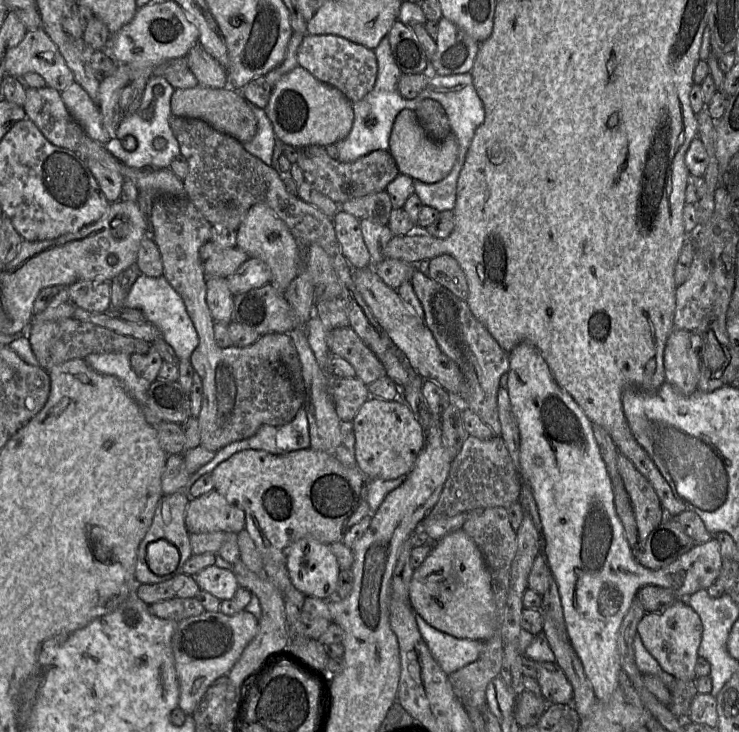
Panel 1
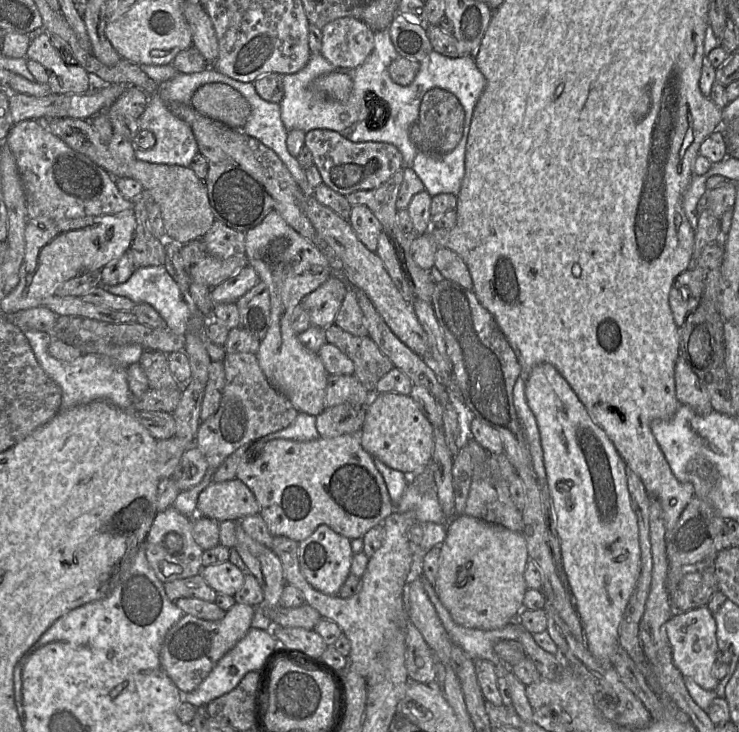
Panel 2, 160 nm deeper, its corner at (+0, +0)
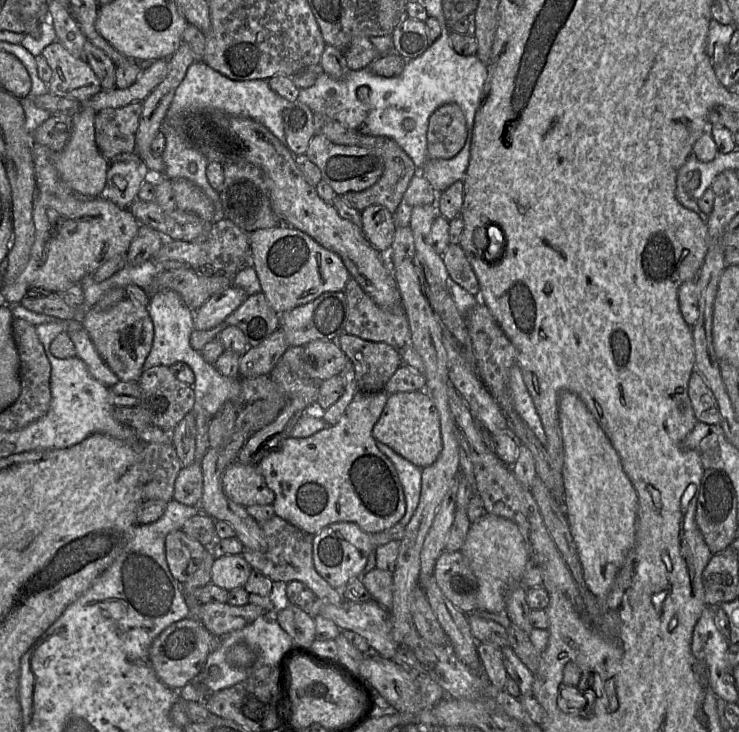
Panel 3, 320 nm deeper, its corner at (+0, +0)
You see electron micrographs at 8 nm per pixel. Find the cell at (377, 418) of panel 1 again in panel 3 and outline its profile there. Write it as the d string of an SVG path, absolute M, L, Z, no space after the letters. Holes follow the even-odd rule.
M426 390L389 394L385 407L373 427L372 435L376 441L388 445L421 468L431 465L443 447L439 411Z

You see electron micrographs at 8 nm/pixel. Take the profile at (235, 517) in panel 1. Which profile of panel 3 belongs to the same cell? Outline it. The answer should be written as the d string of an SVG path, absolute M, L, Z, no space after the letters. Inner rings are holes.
M234 461L223 472L222 487L230 500L244 507L272 504L275 499L275 493L268 487L257 464L244 465Z

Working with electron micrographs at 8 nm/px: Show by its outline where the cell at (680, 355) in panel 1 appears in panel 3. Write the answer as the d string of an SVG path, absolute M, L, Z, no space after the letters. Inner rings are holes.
M696 369L691 374L688 393L697 420L707 424L720 425L721 415L718 402L705 378Z

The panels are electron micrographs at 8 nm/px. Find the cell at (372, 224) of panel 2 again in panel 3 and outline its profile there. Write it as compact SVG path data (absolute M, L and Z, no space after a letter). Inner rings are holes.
M371 205L361 212L361 231L369 243L380 253L386 254L391 248L396 231L394 214L381 205Z

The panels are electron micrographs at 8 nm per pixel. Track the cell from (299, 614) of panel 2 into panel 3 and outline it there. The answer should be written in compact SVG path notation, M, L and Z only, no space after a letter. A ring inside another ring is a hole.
M211 602L200 604L198 620L216 636L224 636L253 622L267 610L256 604L240 606L227 602Z

